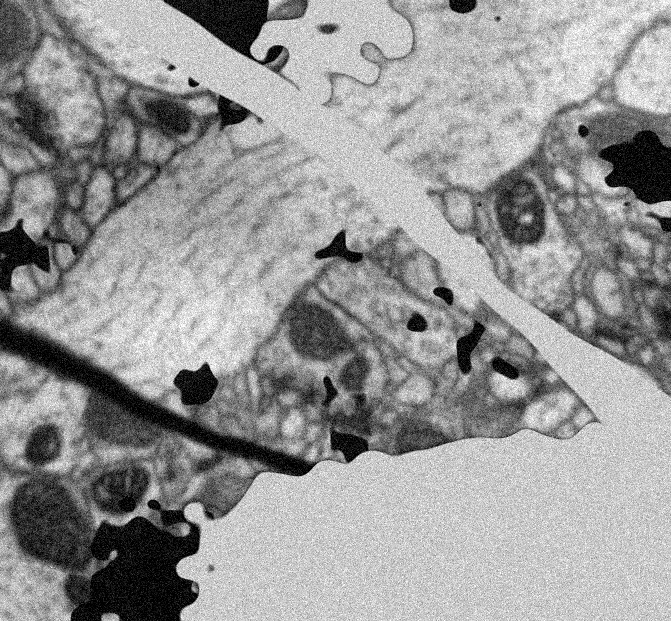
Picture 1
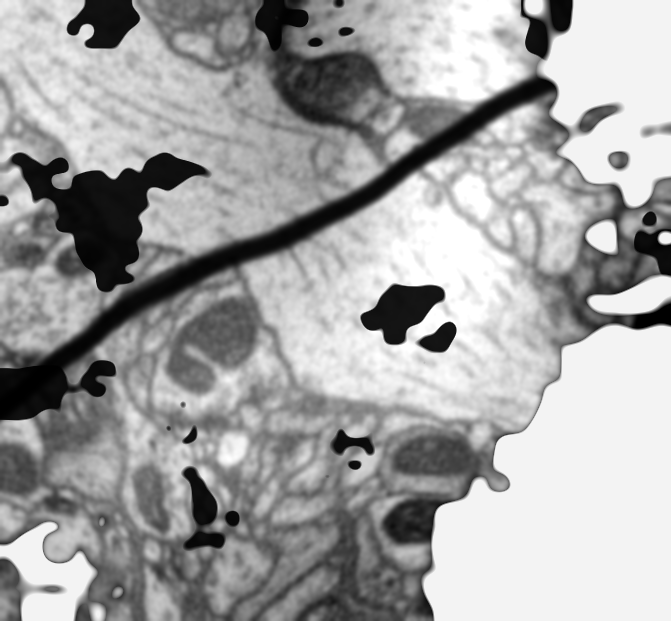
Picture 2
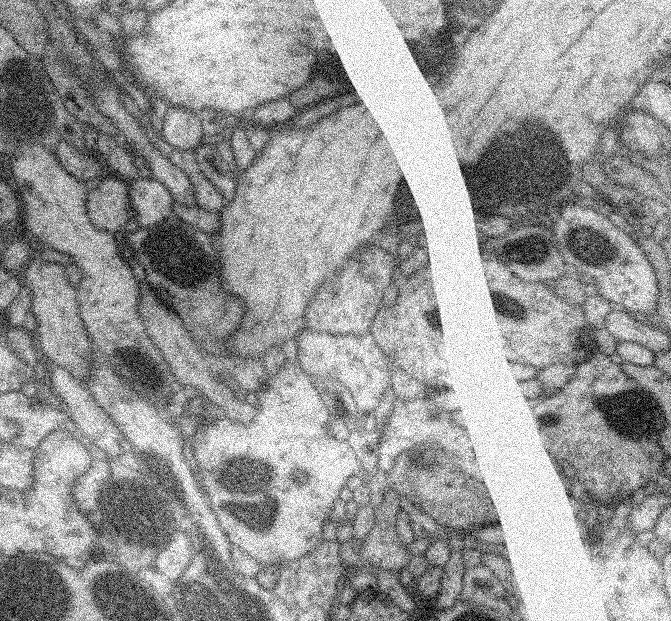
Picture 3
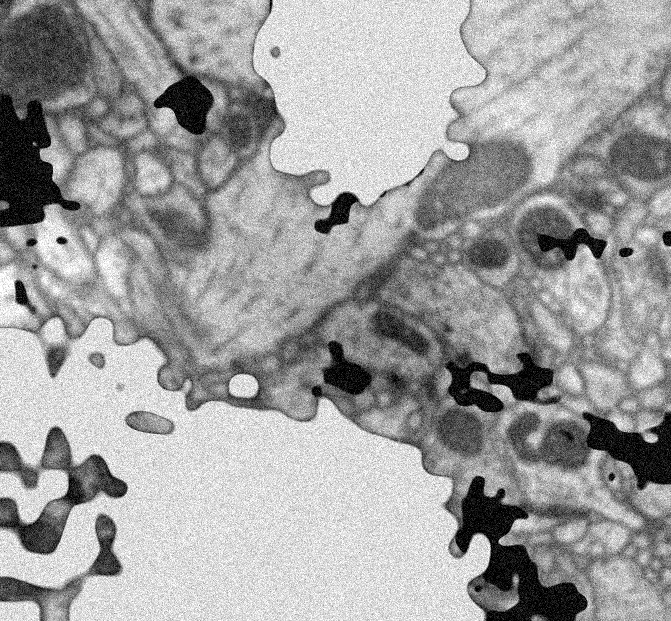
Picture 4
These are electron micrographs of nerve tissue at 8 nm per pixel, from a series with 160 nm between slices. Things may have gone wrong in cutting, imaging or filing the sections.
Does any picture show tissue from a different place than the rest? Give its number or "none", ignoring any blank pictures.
none

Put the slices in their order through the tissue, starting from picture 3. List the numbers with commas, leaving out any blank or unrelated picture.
3, 4, 1, 2

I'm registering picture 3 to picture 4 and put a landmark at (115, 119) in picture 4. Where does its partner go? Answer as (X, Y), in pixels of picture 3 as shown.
(104, 164)

